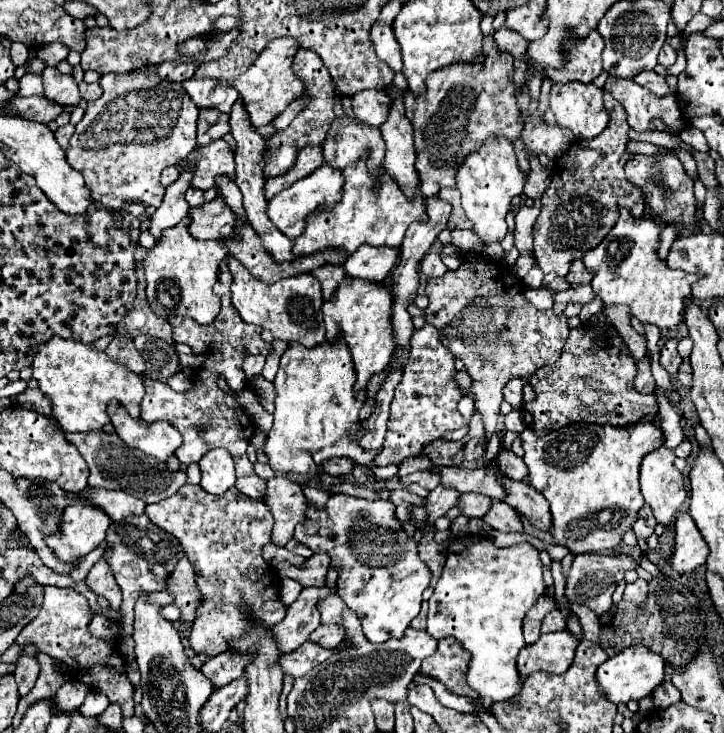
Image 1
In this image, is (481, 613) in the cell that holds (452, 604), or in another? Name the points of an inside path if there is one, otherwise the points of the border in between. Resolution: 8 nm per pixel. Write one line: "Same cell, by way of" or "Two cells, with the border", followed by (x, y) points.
Same cell, by way of (461, 613)

